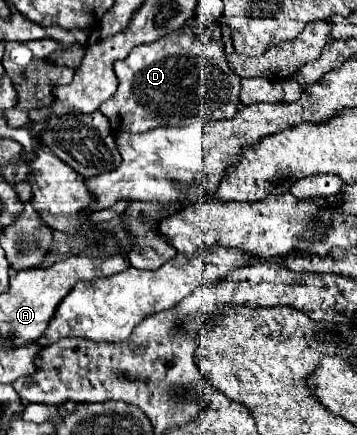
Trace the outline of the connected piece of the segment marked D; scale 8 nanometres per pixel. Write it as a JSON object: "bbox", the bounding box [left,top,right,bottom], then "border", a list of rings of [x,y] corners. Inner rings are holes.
{"bbox":[99,16,241,132],"border":[[[193,16],[185,26],[169,32],[153,44],[141,44],[133,48],[125,60],[113,64],[113,70],[119,80],[119,88],[109,98],[109,102],[103,102],[99,108],[109,118],[113,130],[147,132],[159,126],[187,126],[207,120],[225,120],[235,116],[235,112],[239,110],[241,78],[231,70],[225,60],[219,24],[203,16]]]}

